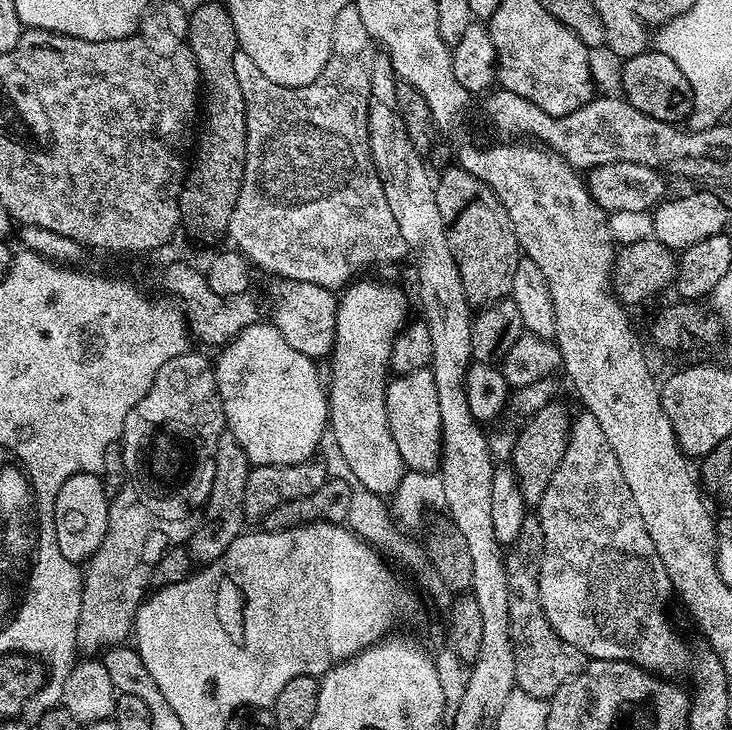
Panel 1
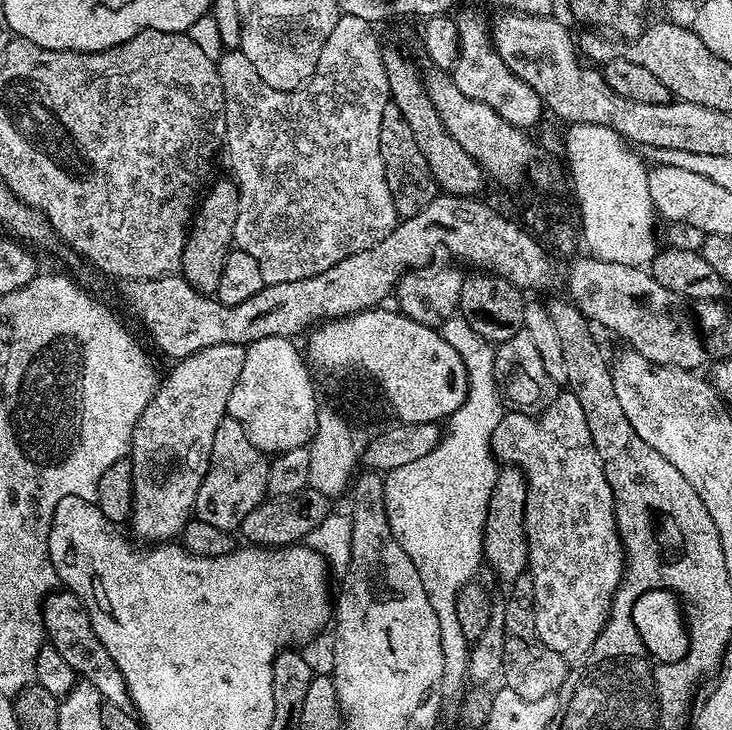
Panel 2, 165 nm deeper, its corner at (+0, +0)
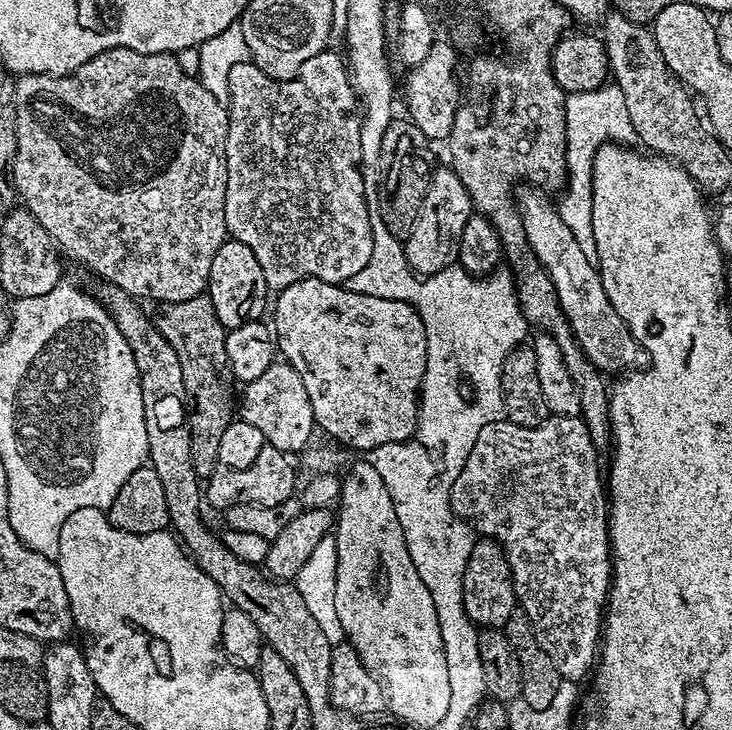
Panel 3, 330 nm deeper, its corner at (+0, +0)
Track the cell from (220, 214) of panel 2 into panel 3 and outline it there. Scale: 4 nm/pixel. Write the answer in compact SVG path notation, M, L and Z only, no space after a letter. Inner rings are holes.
M207 294L195 296L186 302L164 304L162 310L164 320L156 320L156 329L162 338L166 338L166 342L170 342L170 346L174 346L182 366L182 382L186 382L190 405L186 427L192 435L192 465L197 476L207 478L220 462L218 446L222 442L222 434L226 434L226 426L230 426L234 419L234 377L226 354L226 330L222 322L218 322L214 302L210 302Z

